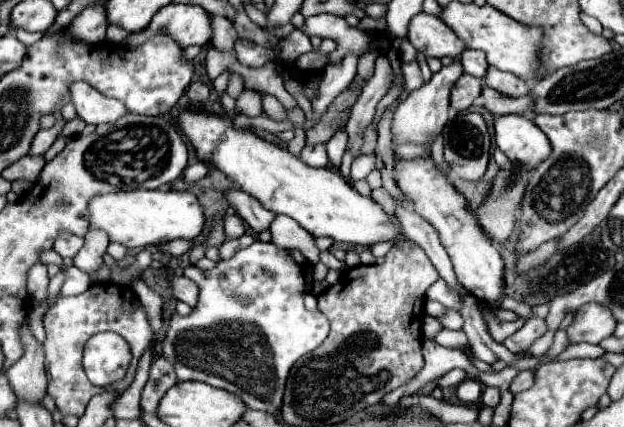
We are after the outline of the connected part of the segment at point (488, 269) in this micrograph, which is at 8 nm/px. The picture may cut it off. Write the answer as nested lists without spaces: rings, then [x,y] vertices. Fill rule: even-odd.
[[[399,144],[393,146],[393,178],[397,188],[413,204],[413,210],[425,218],[441,238],[451,262],[455,266],[457,280],[483,304],[499,306],[503,298],[503,260],[497,246],[479,226],[475,214],[469,210],[465,196],[453,186],[449,176],[441,172],[431,156],[427,144]]]

